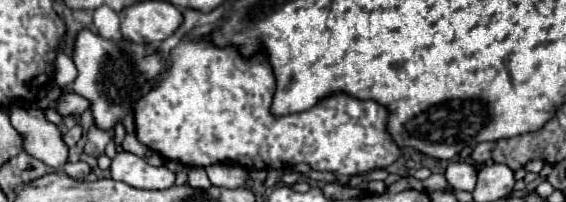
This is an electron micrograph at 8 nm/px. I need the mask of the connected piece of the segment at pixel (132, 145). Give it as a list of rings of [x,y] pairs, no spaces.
[[[130,133],[130,135],[124,137],[124,141],[122,141],[122,149],[124,149],[124,151],[130,151],[132,155],[138,155],[138,157],[146,157],[146,151],[148,151],[148,149],[136,139],[134,133]]]

